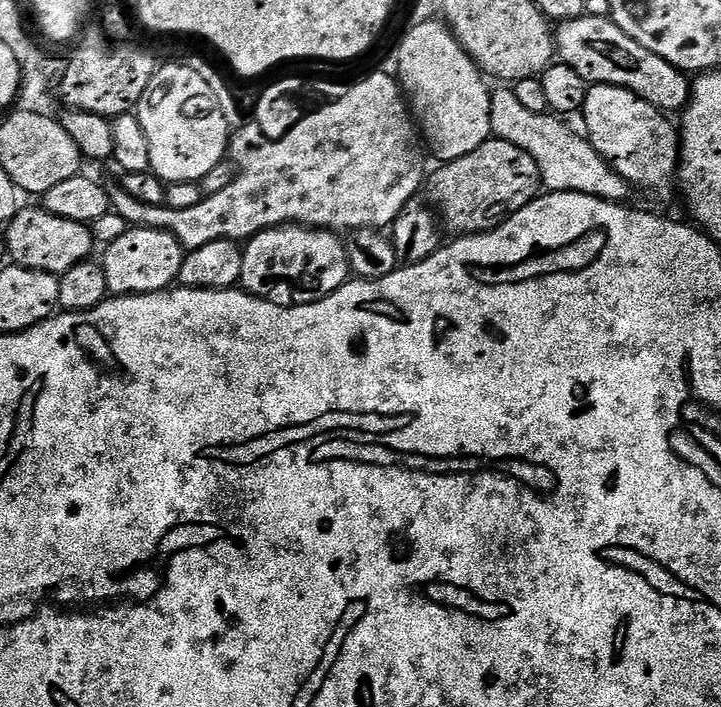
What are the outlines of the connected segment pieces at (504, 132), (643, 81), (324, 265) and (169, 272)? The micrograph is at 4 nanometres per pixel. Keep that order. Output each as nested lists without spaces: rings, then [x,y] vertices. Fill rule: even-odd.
[[[500,86],[500,89],[495,89],[492,92],[492,136],[497,140],[505,140],[522,150],[526,150],[526,154],[530,154],[530,158],[534,158],[534,162],[538,162],[540,178],[543,187],[548,192],[581,192],[587,196],[597,196],[600,200],[627,201],[629,199],[627,197],[628,191],[630,191],[628,181],[622,179],[599,156],[579,131],[577,131],[578,133],[571,132],[560,120],[563,119],[557,118],[552,114],[526,110],[526,106],[522,106],[522,102],[518,102],[515,91],[511,87]]]
[[[587,14],[565,20],[555,29],[556,49],[561,61],[569,64],[583,80],[593,84],[613,84],[628,88],[665,114],[679,113],[687,108],[690,99],[690,80],[670,62],[658,58],[650,50],[638,46],[608,16]]]
[[[279,224],[276,228],[262,230],[243,245],[244,257],[242,258],[242,274],[240,275],[239,287],[252,296],[260,297],[261,300],[268,300],[271,304],[286,306],[287,308],[291,308],[293,304],[312,304],[316,300],[326,299],[330,294],[334,294],[334,290],[338,290],[350,279],[350,252],[346,244],[344,248],[343,242],[336,236],[339,235],[335,231],[326,228],[309,228],[302,224]]]
[[[129,227],[122,238],[110,242],[103,249],[102,263],[106,286],[112,296],[141,296],[147,292],[163,292],[179,281],[186,252],[180,244],[161,228]]]

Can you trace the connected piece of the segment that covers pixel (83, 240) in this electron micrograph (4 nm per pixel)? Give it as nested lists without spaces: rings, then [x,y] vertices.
[[[43,206],[21,207],[15,218],[8,221],[2,238],[8,243],[8,256],[13,265],[33,268],[39,272],[51,272],[53,276],[63,276],[66,270],[78,266],[93,255],[94,237],[92,229],[82,222],[70,218],[58,218]]]

